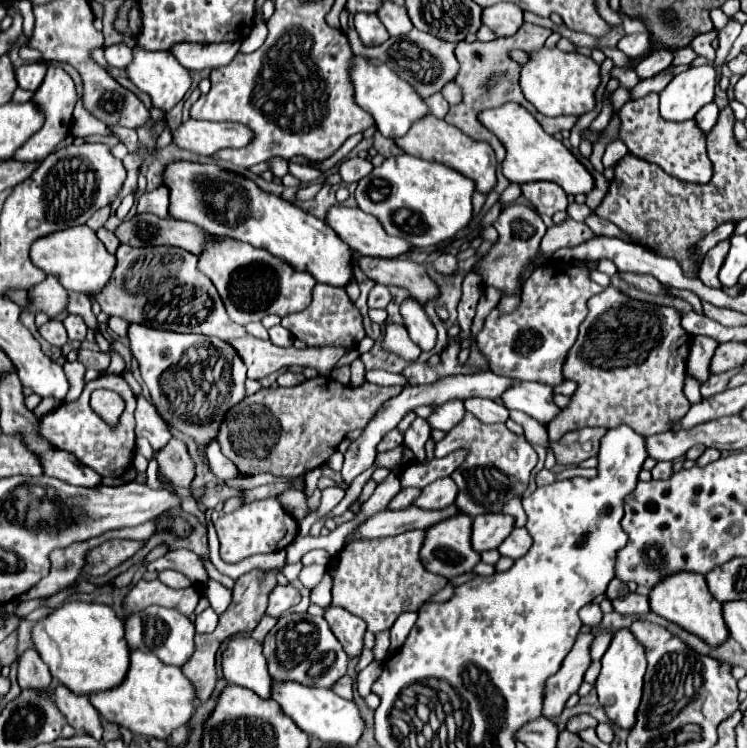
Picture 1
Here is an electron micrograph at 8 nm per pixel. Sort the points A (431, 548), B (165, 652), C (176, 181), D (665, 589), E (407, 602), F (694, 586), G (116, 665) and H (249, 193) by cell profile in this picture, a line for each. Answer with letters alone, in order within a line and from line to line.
A
B
C H
D F
E
G

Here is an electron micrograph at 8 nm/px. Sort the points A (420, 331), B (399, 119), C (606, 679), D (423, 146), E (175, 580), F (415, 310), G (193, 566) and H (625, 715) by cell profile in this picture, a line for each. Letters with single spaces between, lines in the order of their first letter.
A F
B
C H
D
E
G

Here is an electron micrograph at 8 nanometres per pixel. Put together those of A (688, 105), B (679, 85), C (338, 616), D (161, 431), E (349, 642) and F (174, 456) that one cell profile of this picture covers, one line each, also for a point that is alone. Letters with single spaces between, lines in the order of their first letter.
A B
C E
D
F

